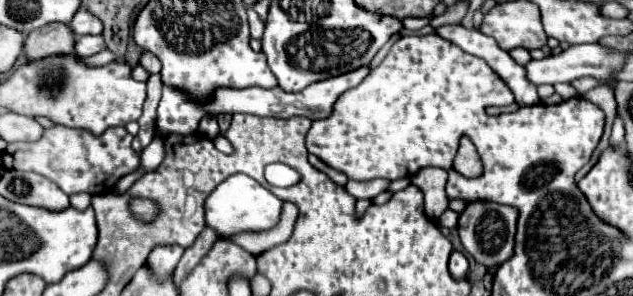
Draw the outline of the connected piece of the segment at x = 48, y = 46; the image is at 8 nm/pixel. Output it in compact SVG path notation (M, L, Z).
M49 23L31 31L25 39L27 59L45 59L47 55L73 53L75 33L65 23Z

